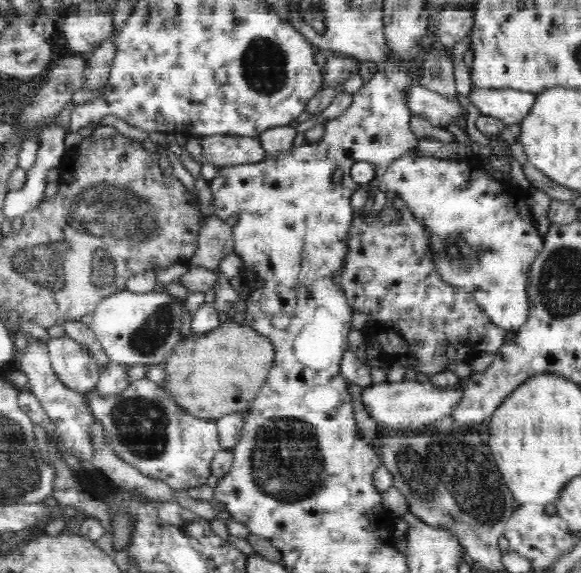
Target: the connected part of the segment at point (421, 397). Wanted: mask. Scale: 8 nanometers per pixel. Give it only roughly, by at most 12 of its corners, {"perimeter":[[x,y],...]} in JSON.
{"perimeter":[[372,383],[362,406],[387,430],[428,432],[462,401],[458,385]]}

